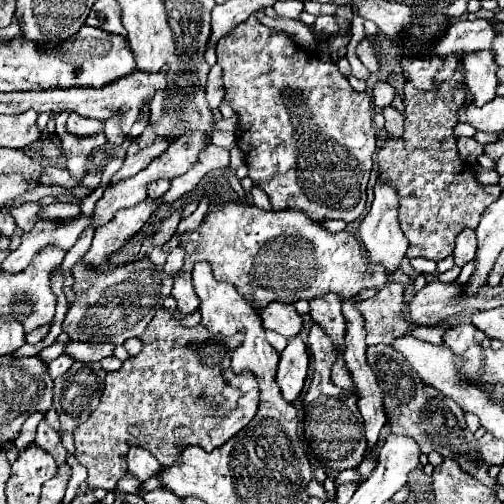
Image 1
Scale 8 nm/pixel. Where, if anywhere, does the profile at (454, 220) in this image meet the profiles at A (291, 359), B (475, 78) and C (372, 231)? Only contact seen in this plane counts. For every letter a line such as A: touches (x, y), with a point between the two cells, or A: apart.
A: apart
B: touches (460, 71)
C: touches (398, 211)

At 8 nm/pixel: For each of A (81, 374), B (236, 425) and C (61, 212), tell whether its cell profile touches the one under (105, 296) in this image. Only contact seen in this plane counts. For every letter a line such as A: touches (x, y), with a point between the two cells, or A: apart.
A: apart
B: touches (150, 321)
C: apart

